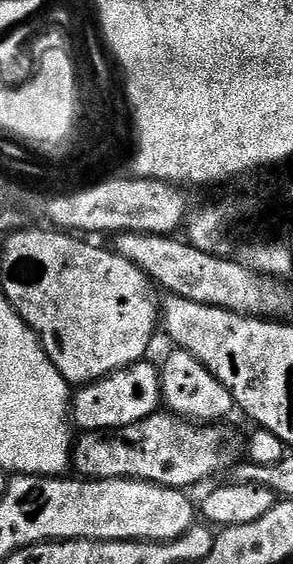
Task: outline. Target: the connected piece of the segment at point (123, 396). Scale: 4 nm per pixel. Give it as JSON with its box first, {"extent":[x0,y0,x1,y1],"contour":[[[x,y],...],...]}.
{"extent":[70,363,162,431],"contour":[[[149,363],[129,365],[89,385],[77,388],[70,401],[70,421],[80,431],[103,431],[121,429],[144,421],[157,412],[162,405],[160,391],[161,370]]]}

